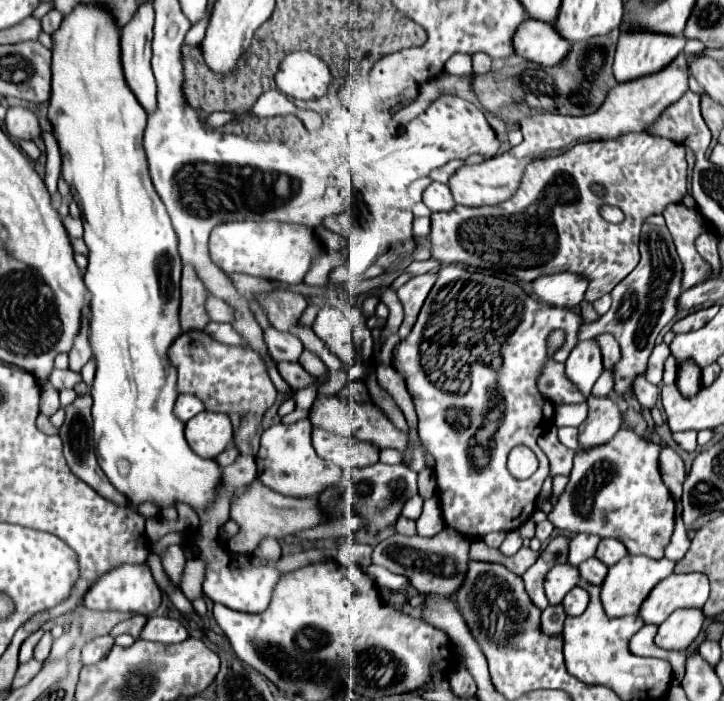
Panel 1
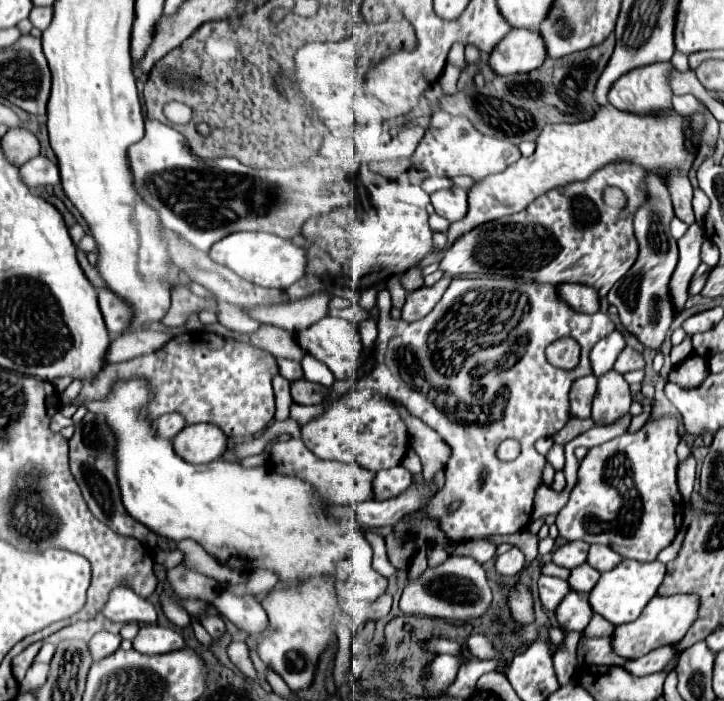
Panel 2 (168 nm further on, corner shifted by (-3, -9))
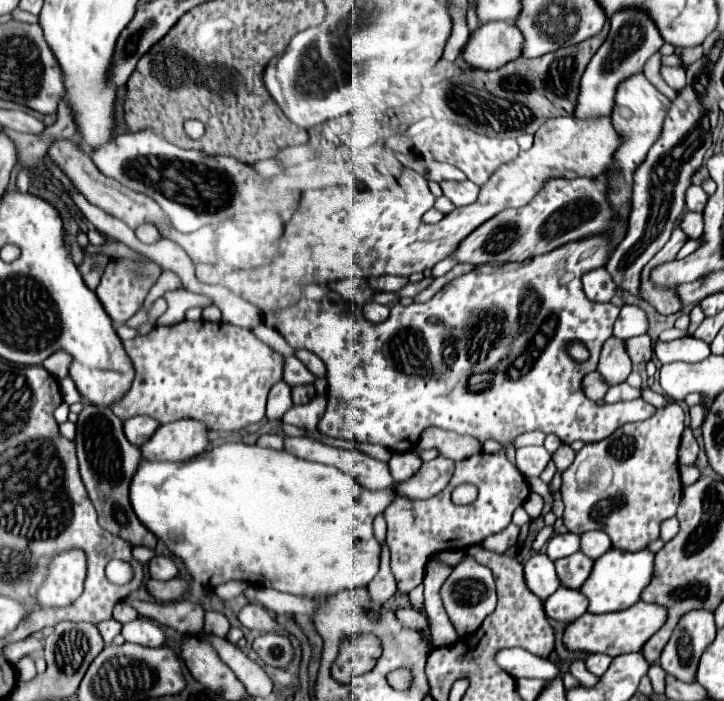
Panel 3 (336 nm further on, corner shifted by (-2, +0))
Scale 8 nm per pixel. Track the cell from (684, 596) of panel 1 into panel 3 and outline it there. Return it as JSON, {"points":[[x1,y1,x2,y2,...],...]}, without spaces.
{"points":[[636,603,624,611,616,611,616,613,604,613,604,615,592,615,592,613,584,613,580,615,576,621,566,625,564,631,564,647,572,653,578,655,594,655,594,653,604,653,610,657,622,655,622,653,632,653,632,651,640,651,642,643,646,643,646,639,650,639,650,635,654,635,662,623,666,621,666,609,658,607,654,603]]}

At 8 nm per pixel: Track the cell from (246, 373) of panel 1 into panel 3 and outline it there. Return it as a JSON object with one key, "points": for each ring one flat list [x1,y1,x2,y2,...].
{"points":[[180,321,170,327,156,325,148,335,124,341,124,349,136,369,136,379,130,391,112,405,118,419,126,421,136,415,148,415,158,423,170,423,176,419,198,419,208,429,238,431,252,423,258,423,266,415,266,397,274,383,282,381,284,357,262,343,250,329,234,327,228,323,210,321]]}

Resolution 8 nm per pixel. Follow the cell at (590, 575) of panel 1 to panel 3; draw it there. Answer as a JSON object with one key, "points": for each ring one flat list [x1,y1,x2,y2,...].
{"points":[[576,551,570,557,556,561,556,573,558,573,558,579,564,587,580,589,592,571,592,565,594,565,594,561,590,557]]}

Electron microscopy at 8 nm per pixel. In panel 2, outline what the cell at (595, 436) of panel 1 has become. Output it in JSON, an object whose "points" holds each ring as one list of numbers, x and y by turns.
{"points":[[611,370,597,380,599,384,597,384,597,394,593,398,591,418,597,424,613,424,621,416,627,416,631,406,631,394,623,376]]}

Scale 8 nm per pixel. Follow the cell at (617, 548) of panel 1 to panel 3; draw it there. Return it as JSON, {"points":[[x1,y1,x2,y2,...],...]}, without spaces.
{"points":[[586,531,580,535,580,551,584,555,588,555,590,559,598,559,610,547,612,547,612,543,610,543,608,535,604,535,602,531]]}

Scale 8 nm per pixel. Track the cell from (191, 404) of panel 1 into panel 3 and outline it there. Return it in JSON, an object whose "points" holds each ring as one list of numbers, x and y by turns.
{"points":[[146,415,132,417,132,419,124,421,124,435,136,447,142,447,154,435,156,429,158,429,158,421,150,419]]}

